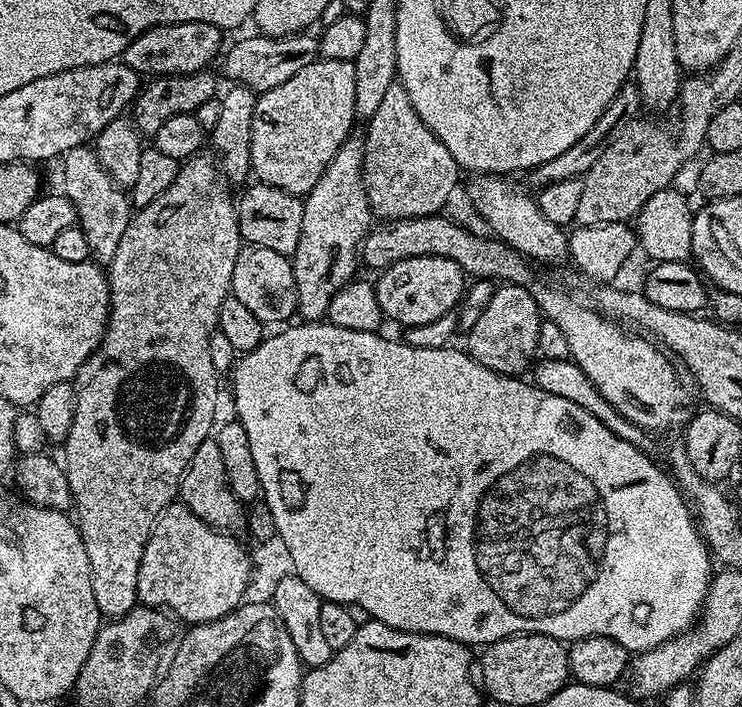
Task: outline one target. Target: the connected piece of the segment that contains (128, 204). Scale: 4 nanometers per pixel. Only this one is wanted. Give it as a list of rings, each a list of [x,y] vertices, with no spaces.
[[[85,146],[65,152],[63,195],[70,197],[76,207],[76,222],[86,234],[86,243],[90,245],[90,257],[101,266],[111,264],[118,245],[122,243],[122,234],[126,234],[126,226],[132,221],[134,205],[129,193],[119,188],[106,174],[102,162],[98,158],[95,147]]]

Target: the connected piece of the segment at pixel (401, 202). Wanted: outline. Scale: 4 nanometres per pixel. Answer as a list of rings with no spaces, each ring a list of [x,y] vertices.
[[[397,82],[390,86],[390,91],[385,94],[378,110],[374,110],[372,117],[367,120],[366,128],[368,128],[368,136],[366,135],[364,140],[364,184],[368,188],[368,205],[372,208],[373,217],[387,222],[389,220],[405,220],[415,216],[434,216],[443,213],[445,211],[444,207],[448,204],[448,199],[452,196],[452,191],[456,188],[456,183],[460,180],[462,169],[457,164],[454,154],[450,154],[450,150],[446,150],[446,146],[442,146],[442,142],[432,133],[430,126],[426,126],[426,122],[422,122],[422,118],[418,118],[418,110],[414,110],[414,106],[410,102],[410,94],[406,94],[406,90],[401,84]]]

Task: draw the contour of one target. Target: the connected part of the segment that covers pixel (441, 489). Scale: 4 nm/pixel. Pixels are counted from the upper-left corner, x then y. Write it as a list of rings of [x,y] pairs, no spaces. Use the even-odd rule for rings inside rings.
[[[296,322],[273,332],[276,332],[273,336],[272,333],[265,335],[264,341],[254,350],[243,353],[237,359],[230,373],[232,392],[236,395],[235,419],[250,437],[250,450],[254,453],[254,466],[258,469],[262,500],[263,503],[268,504],[271,513],[274,514],[274,521],[277,526],[276,535],[286,542],[287,549],[290,550],[295,575],[300,576],[302,582],[306,582],[306,586],[310,586],[310,590],[317,592],[321,601],[333,600],[339,604],[355,606],[361,613],[363,613],[362,611],[368,612],[364,614],[367,614],[371,619],[382,622],[391,628],[397,628],[400,632],[421,632],[422,634],[445,636],[469,646],[477,646],[476,644],[487,646],[495,640],[505,640],[508,636],[533,632],[561,642],[601,636],[618,642],[629,654],[639,654],[651,648],[657,648],[662,642],[688,631],[696,623],[700,609],[704,607],[708,581],[714,575],[714,564],[710,559],[708,545],[705,544],[697,521],[690,511],[689,501],[682,495],[676,480],[663,467],[660,469],[655,464],[657,461],[653,457],[647,456],[646,453],[636,449],[634,445],[624,442],[618,435],[611,433],[598,418],[587,413],[582,406],[575,405],[574,402],[566,401],[565,398],[560,398],[555,394],[548,394],[527,379],[500,375],[494,370],[480,365],[467,351],[461,350],[459,352],[458,349],[454,348],[455,346],[440,349],[418,349],[408,343],[401,342],[399,339],[397,341],[387,340],[384,334],[380,332],[346,330],[342,326],[334,326],[327,322]]]

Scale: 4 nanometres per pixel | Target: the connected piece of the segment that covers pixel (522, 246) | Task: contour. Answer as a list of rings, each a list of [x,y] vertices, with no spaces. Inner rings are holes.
[[[476,174],[471,179],[472,181],[468,184],[468,200],[476,207],[477,214],[488,223],[487,231],[495,239],[510,245],[514,251],[532,262],[538,260],[542,264],[556,264],[559,260],[567,261],[569,259],[569,233],[561,225],[550,222],[550,218],[546,218],[546,214],[540,212],[535,199],[531,195],[528,197],[512,181],[515,179],[505,178],[500,174]]]

